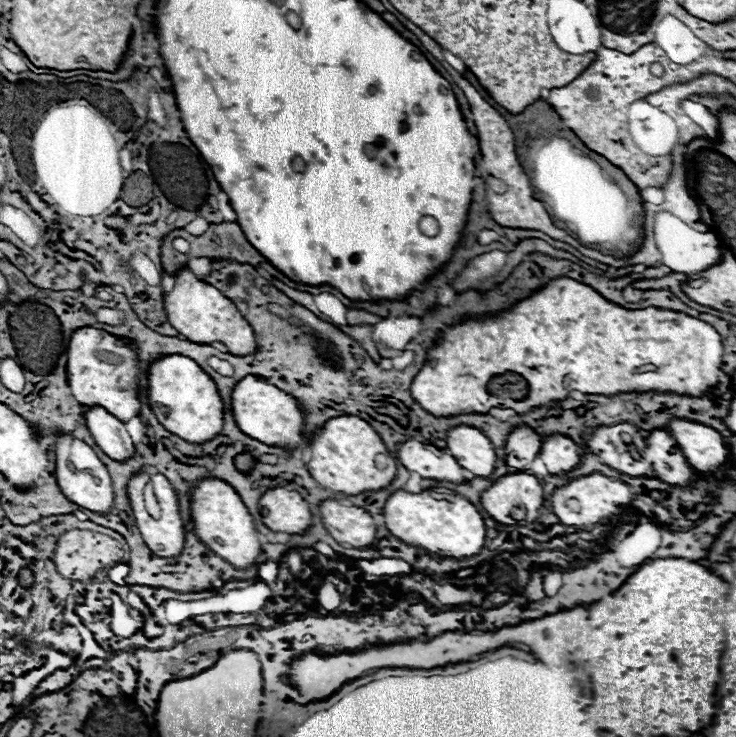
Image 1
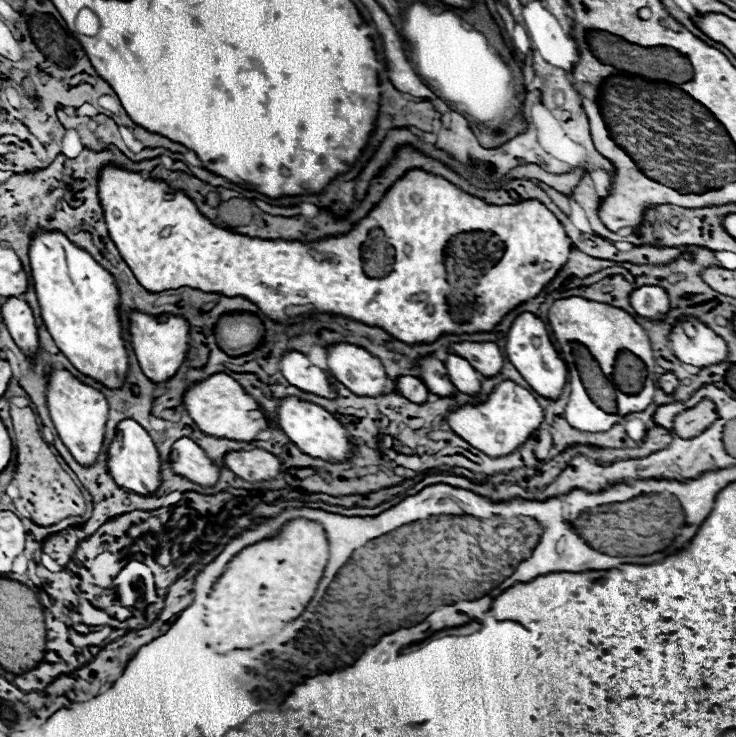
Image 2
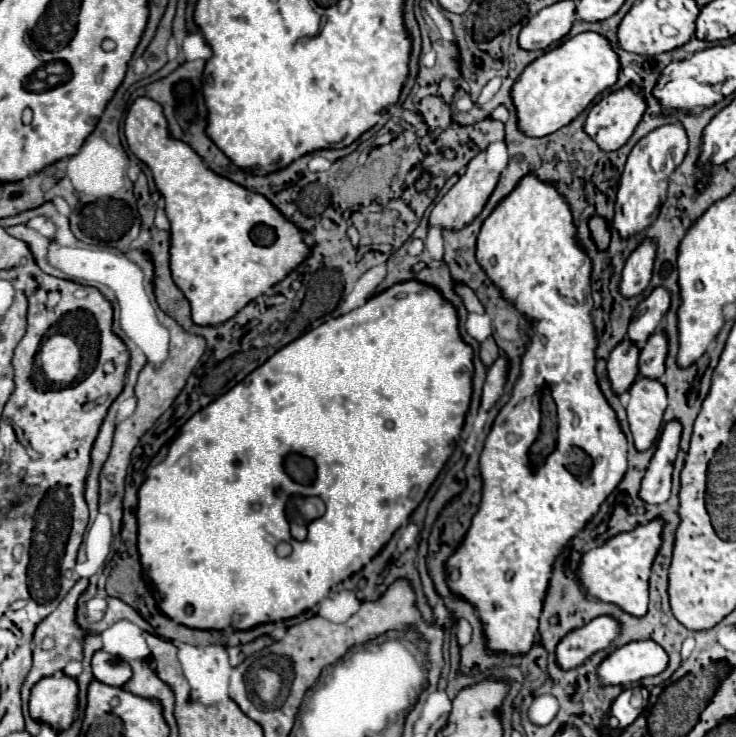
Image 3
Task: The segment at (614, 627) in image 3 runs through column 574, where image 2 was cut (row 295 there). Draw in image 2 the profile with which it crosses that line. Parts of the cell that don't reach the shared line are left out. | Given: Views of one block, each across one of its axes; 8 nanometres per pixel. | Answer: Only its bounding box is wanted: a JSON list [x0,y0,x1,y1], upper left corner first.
[630,286,670,320]

